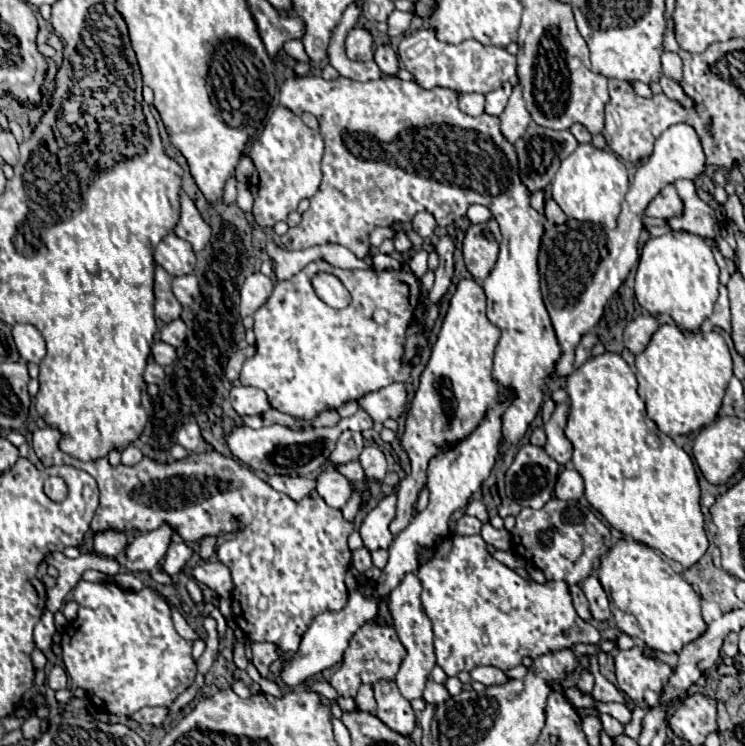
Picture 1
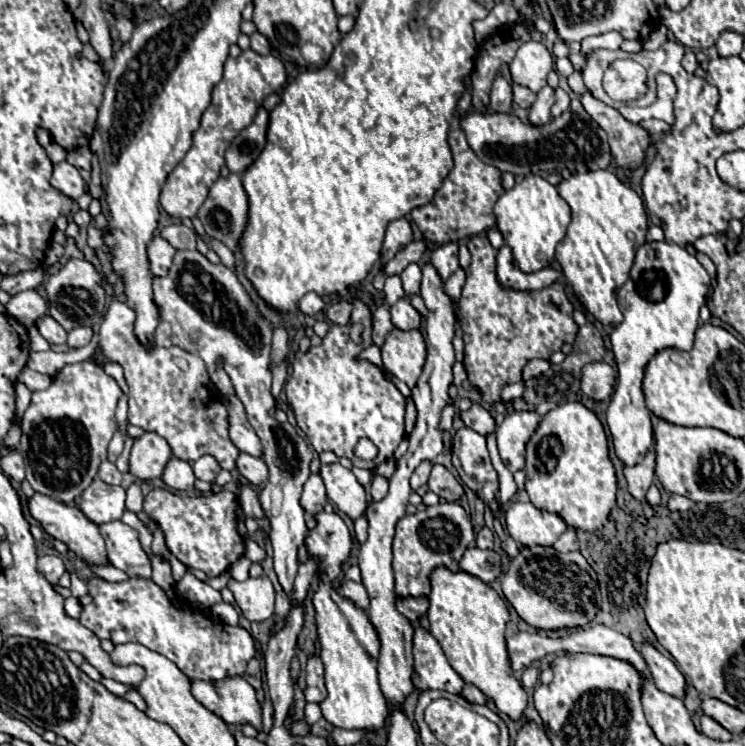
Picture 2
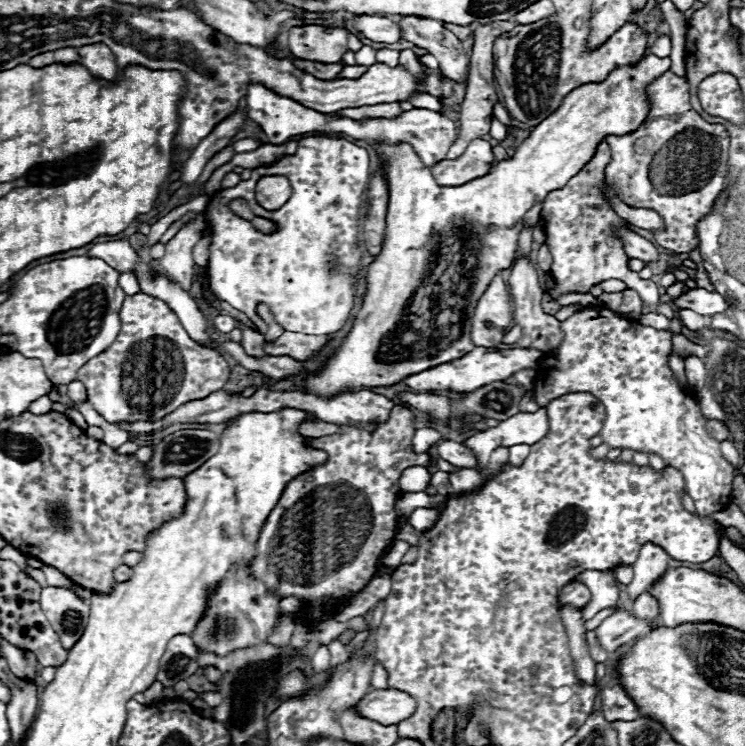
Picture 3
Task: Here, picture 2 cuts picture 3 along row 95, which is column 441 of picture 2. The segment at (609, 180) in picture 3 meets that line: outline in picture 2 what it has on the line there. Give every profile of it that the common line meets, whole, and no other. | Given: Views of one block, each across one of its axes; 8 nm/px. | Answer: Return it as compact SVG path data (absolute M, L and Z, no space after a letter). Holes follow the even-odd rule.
M424 628L414 630L414 676L412 682L418 690L442 688L458 694L464 688L464 680L456 674L444 656L442 646Z

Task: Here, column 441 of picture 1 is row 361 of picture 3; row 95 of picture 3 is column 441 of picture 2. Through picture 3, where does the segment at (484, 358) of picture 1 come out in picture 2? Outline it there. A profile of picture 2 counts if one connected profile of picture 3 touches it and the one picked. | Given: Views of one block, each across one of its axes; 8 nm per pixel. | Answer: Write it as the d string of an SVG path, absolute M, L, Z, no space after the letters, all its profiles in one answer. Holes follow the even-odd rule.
M436 568L430 582L430 632L440 642L450 666L466 684L476 686L488 700L492 700L500 714L506 714L518 722L528 706L528 694L524 686L512 676L504 638L510 614L504 600L488 584L480 582L480 578L472 578L464 572L450 572L448 568Z

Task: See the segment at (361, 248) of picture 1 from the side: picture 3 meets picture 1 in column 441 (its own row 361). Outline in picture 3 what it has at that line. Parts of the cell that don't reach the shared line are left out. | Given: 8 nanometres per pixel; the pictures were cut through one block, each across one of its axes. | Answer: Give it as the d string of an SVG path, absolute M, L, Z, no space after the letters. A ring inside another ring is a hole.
M136 292L126 296L118 316L120 332L114 344L78 370L90 404L106 422L158 420L184 402L218 392L228 382L230 366L224 356L194 342L166 302Z

